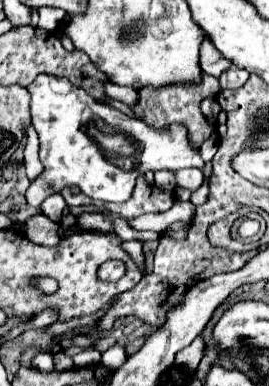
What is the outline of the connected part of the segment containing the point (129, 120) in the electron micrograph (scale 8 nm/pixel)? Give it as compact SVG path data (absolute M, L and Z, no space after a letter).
M41 73L27 91L31 93L31 117L41 141L39 159L43 163L43 173L31 181L25 193L27 203L35 209L39 209L49 195L61 193L71 185L77 185L91 199L121 203L129 199L141 173L161 169L177 171L183 167L203 169L205 165L199 151L189 145L185 127L171 125L165 131L151 129L143 121L93 99L85 89L71 85L65 77Z

